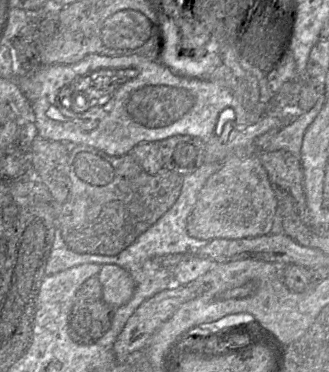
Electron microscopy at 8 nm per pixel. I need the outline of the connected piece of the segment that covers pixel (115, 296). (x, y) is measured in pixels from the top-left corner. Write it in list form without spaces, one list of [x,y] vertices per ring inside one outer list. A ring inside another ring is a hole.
[[[103,264],[97,275],[102,285],[102,300],[113,307],[126,304],[135,291],[131,275],[116,264]]]

